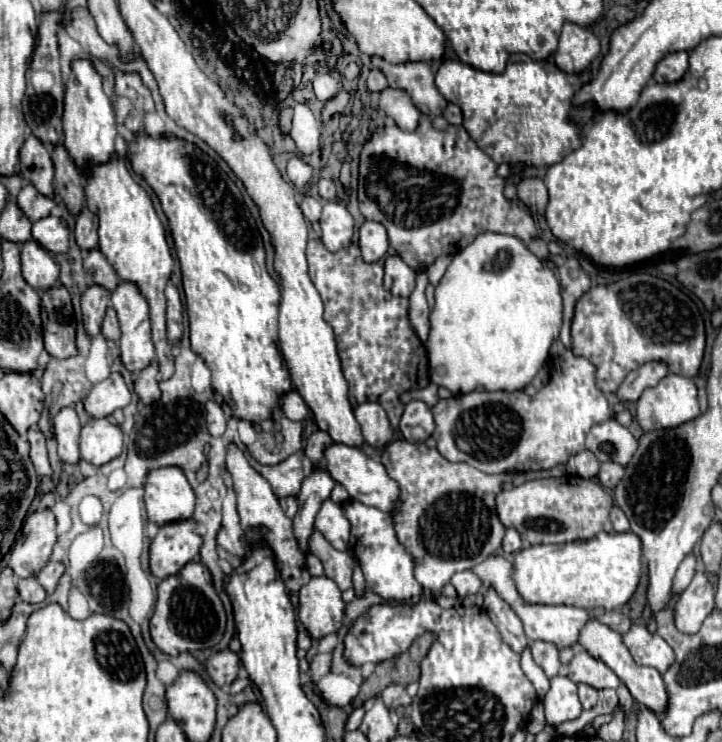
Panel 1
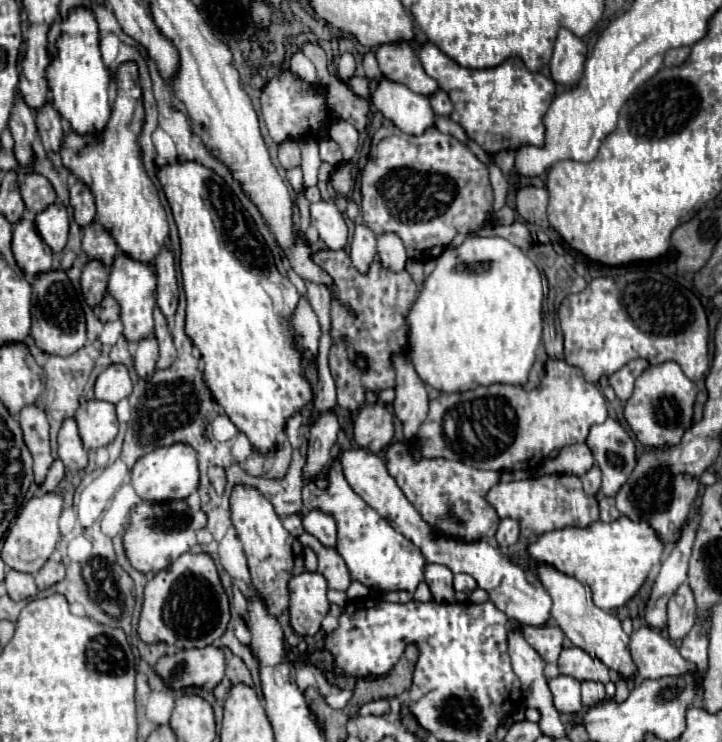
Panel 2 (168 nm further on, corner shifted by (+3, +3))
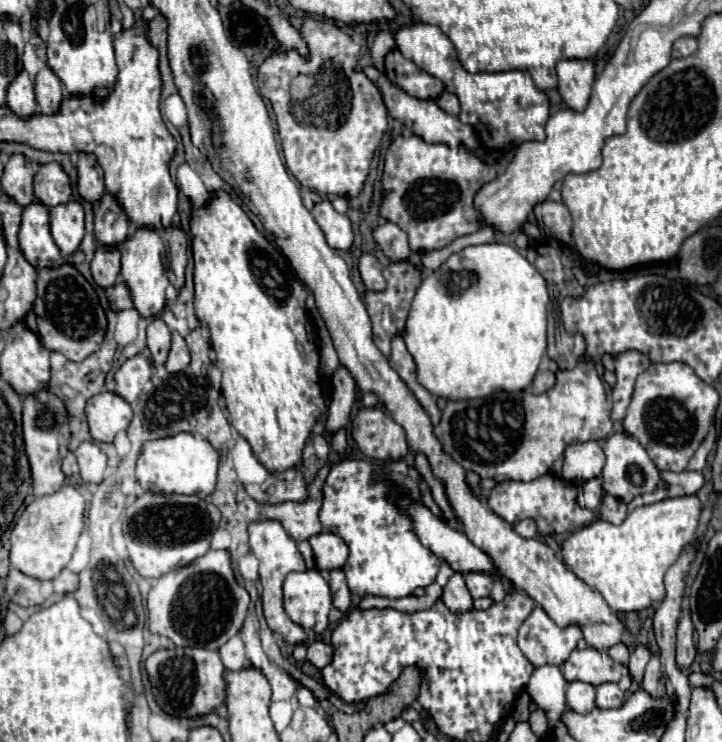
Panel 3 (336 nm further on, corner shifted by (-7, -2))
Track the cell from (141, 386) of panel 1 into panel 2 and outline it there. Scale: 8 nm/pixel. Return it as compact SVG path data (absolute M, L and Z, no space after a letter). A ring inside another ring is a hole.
M148 336L146 340L140 340L134 354L134 368L140 378L148 378L156 370L158 360L158 342L154 336Z

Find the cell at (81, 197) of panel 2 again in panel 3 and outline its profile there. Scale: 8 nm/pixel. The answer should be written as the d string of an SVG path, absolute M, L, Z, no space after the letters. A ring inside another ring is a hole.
M80 153L78 157L78 193L88 203L98 203L106 193L102 169L92 155Z

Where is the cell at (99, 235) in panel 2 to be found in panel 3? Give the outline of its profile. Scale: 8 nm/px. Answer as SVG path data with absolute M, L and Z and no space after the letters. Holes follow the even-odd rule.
M106 193L94 209L94 237L104 247L120 247L128 239L128 219L122 207Z

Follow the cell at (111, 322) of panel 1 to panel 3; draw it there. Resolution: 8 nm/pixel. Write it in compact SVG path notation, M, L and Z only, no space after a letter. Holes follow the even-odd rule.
M118 281L112 289L108 289L108 301L110 301L112 311L116 311L116 313L120 313L124 309L132 309L130 291L122 281Z

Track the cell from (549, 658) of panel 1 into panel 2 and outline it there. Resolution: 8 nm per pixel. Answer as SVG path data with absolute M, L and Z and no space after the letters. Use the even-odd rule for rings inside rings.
M546 624L546 628L522 628L522 636L526 638L526 642L546 660L546 662L554 662L560 656L562 650L562 640L564 640L564 632L556 626L556 624Z

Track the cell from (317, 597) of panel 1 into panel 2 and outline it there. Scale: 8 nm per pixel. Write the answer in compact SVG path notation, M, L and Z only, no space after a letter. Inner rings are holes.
M302 572L290 578L290 624L300 636L314 636L320 630L330 602L326 598L328 584L318 572Z

